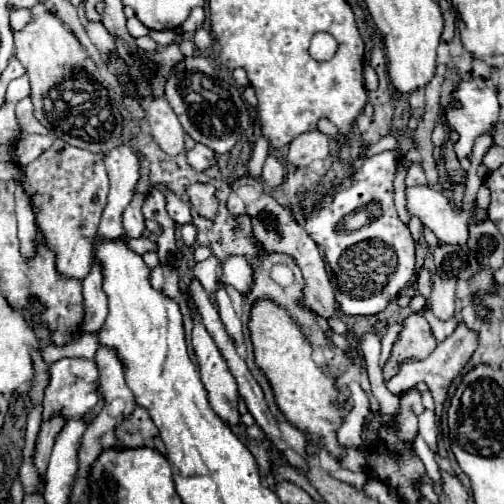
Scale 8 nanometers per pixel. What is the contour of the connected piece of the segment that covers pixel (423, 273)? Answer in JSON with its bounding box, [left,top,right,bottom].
[415,268,432,298]

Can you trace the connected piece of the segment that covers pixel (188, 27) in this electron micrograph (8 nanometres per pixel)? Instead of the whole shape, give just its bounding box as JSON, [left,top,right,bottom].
[180,8,204,32]

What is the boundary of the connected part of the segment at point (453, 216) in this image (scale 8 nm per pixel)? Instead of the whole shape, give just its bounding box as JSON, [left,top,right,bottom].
[406,186,468,246]

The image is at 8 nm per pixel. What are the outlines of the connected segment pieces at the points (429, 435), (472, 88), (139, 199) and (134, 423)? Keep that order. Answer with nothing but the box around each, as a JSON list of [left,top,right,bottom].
[[418,410,438,454],[444,78,500,158],[124,194,146,238],[114,406,158,450]]

